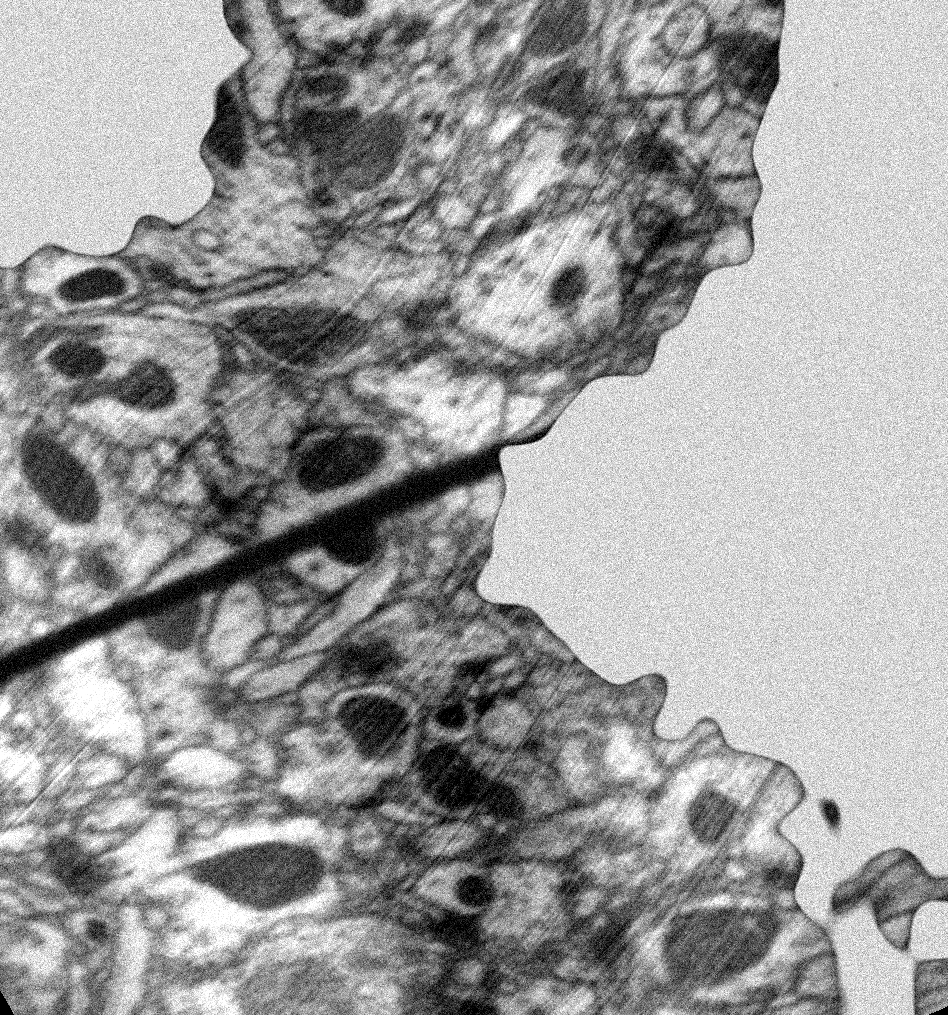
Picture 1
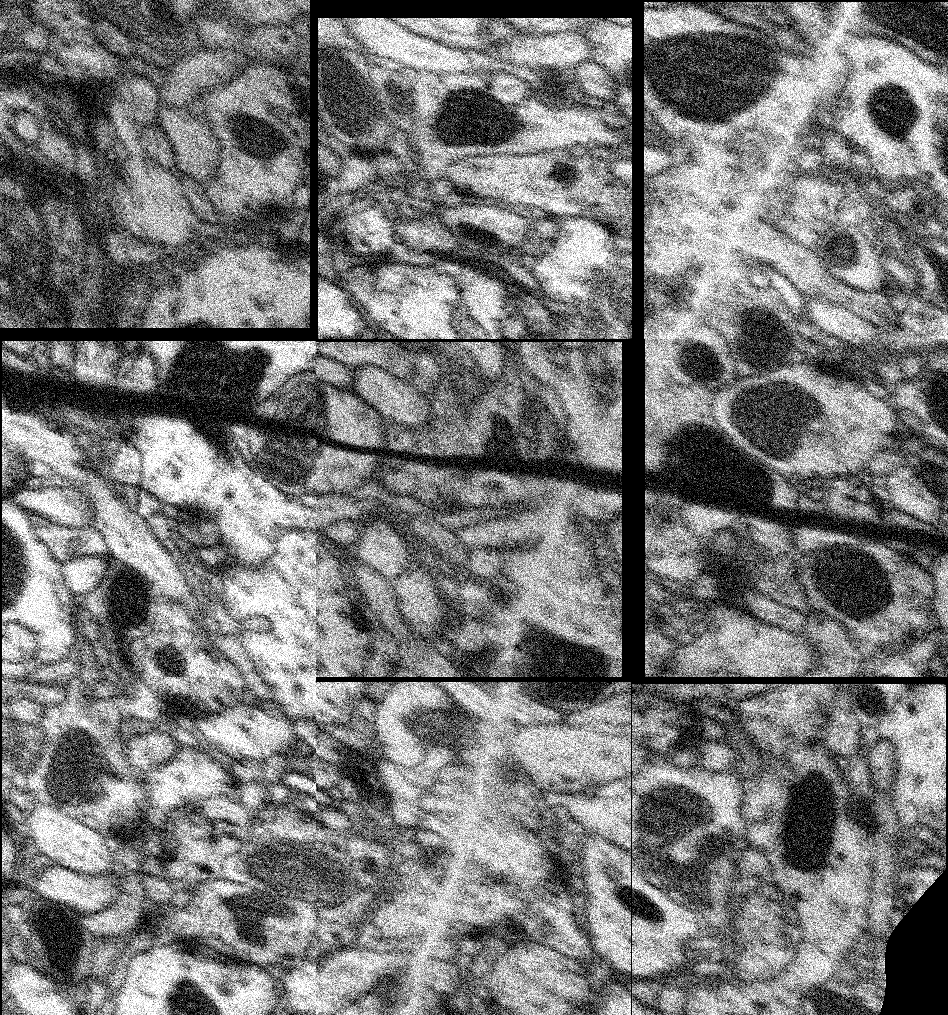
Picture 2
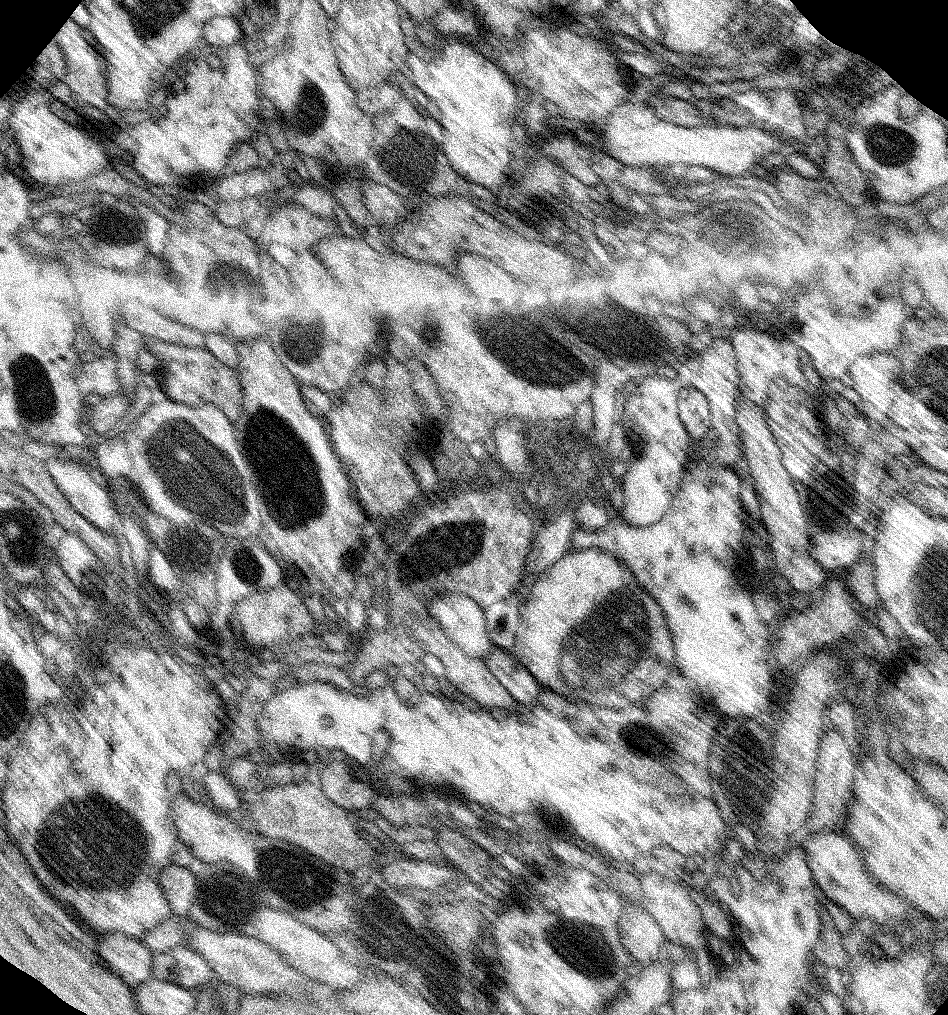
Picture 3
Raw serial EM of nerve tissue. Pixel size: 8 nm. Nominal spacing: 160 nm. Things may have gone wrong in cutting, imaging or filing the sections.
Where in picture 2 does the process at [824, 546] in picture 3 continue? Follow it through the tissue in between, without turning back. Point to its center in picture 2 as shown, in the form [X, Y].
[84, 573]

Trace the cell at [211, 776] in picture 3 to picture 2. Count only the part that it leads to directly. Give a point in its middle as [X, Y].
[651, 162]

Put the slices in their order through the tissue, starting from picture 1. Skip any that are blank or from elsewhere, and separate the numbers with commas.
1, 2, 3

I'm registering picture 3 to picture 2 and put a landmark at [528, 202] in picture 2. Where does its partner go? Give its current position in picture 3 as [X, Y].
[298, 792]

